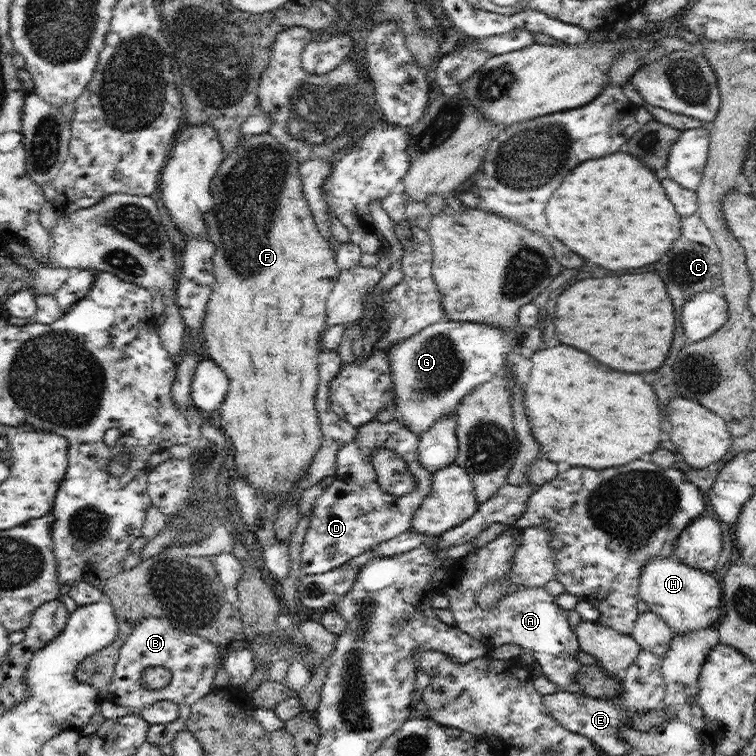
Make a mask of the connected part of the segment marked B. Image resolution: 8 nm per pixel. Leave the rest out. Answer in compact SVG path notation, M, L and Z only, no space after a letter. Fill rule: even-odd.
M155 616L142 617L132 627L132 633L119 650L112 681L108 685L108 699L112 703L119 704L134 711L142 711L158 700L170 700L180 707L178 718L174 722L168 722L164 726L150 726L147 732L147 740L163 747L174 741L180 731L187 727L192 705L200 698L208 694L214 684L218 666L218 646L208 639L194 633L184 632L172 626L166 619ZM150 666L164 666L170 671L171 678L168 686L162 690L152 690L142 686L142 671Z

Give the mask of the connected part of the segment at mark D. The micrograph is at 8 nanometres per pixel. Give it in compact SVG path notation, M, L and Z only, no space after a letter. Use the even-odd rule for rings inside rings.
M374 419L357 428L356 440L337 452L337 470L332 484L316 499L312 509L301 552L303 574L324 574L411 528L414 512L432 490L433 480L433 472L422 468L418 461L418 448L419 435L395 419L388 423ZM378 447L392 449L406 459L418 481L410 494L394 496L380 490L372 462L372 451Z

